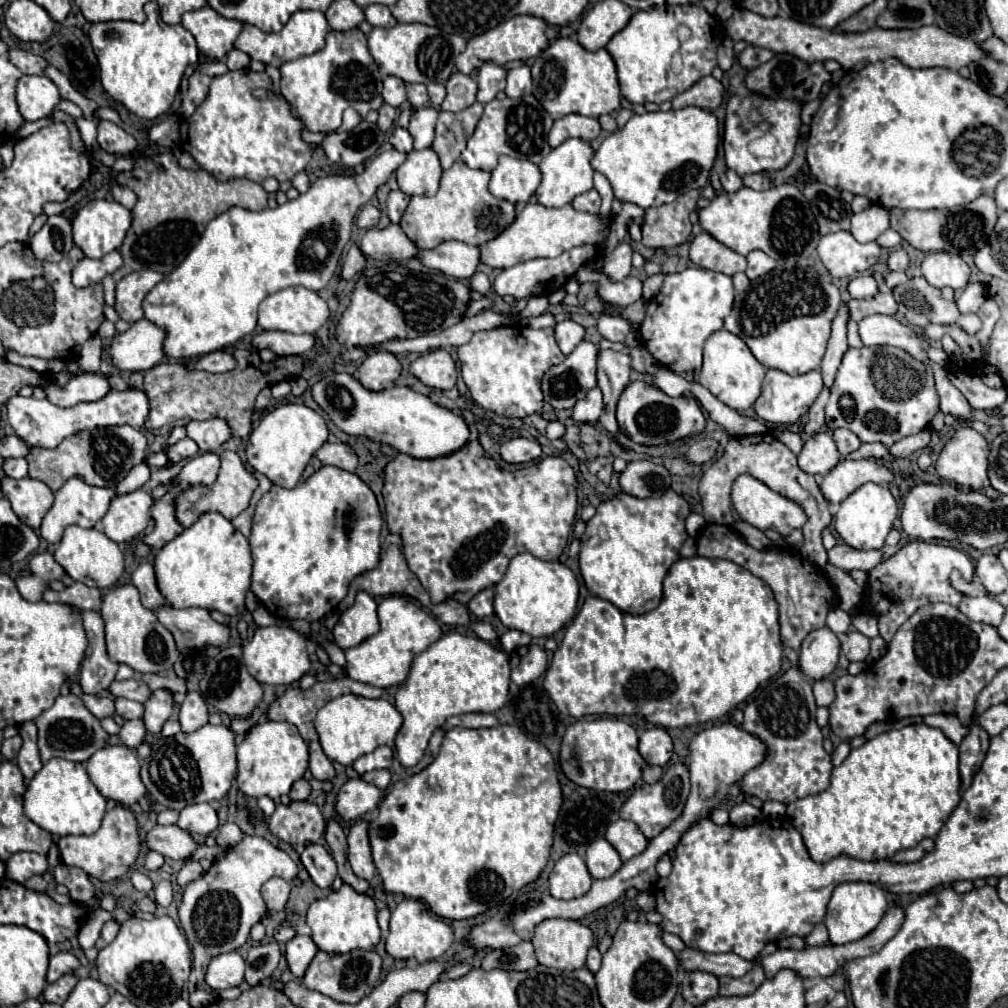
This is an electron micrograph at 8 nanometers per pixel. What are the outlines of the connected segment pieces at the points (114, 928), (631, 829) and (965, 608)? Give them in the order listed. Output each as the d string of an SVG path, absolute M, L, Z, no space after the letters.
M111 920L111 922L105 922L105 924L103 924L103 930L101 930L101 938L97 940L95 948L101 950L101 948L105 948L107 944L111 944L111 942L115 940L117 932L119 932L119 924L117 924L117 922L113 922L113 920Z
M617 820L613 822L607 832L605 832L607 842L611 842L611 846L619 852L621 860L627 862L633 856L641 854L647 848L647 838L641 834L641 830L629 822L629 820Z
M965 596L963 602L959 604L959 610L969 620L991 624L991 626L999 626L999 622L1005 614L1005 608L1001 604L997 604L995 600L991 600L989 596L977 596L977 598Z

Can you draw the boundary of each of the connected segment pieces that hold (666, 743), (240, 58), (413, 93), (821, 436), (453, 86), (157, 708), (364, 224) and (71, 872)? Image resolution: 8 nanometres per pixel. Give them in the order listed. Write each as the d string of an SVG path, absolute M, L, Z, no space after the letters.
M663 728L645 730L639 738L639 754L653 766L665 766L671 758L673 742Z
M231 50L231 52L227 54L227 68L229 68L229 70L249 68L249 56L243 54L241 50Z
M407 84L407 100L413 108L421 108L429 104L429 94L425 84Z
M817 432L803 444L801 454L797 456L797 464L807 474L825 476L833 466L837 466L839 458L841 456L837 452L835 440L825 432Z
M457 72L447 80L447 96L441 104L441 110L461 112L475 102L475 94L477 94L477 82Z
M155 690L153 696L145 702L143 722L149 734L159 734L161 726L173 714L173 696L169 690Z
M365 204L359 212L357 212L357 218L355 218L355 224L357 228L375 228L377 222L379 222L379 210L373 206L373 204Z
M59 864L53 872L55 882L57 884L65 884L69 888L69 896L75 902L89 902L93 898L97 898L97 890L91 884L91 880L87 878L87 874L79 868L67 866L67 864Z

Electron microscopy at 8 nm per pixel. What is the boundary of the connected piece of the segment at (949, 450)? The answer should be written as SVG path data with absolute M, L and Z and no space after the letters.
M963 426L945 442L935 462L937 476L961 490L981 490L987 478L987 454L987 440L971 426Z

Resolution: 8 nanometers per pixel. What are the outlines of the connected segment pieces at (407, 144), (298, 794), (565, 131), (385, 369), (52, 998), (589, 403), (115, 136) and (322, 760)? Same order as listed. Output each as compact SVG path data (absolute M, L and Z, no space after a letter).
M397 126L397 128L391 132L389 142L391 142L393 148L397 148L399 152L411 152L411 150L413 150L413 138L411 138L411 134L409 134L405 128L399 128L399 126Z
M305 778L297 780L297 782L291 786L291 792L289 792L289 798L291 798L291 800L307 800L309 796L311 796L311 784L309 784Z
M569 114L559 120L555 120L551 134L549 134L549 146L555 148L563 144L567 138L581 138L585 142L591 142L599 136L601 126L597 118L587 118L581 114Z
M375 352L359 366L359 382L373 392L391 388L401 374L399 360L389 352Z
M65 974L61 976L57 982L47 984L47 988L43 990L43 998L46 1002L55 1002L55 1004L63 1004L69 996L69 992L73 990L73 986L77 984L77 976L75 974Z
M593 388L583 400L573 406L575 424L595 424L603 412L603 394L599 388Z
M109 120L99 122L97 142L105 152L115 154L115 156L125 156L137 148L137 140L131 134L127 134L121 126L117 126Z
M319 742L309 744L309 770L317 780L331 780L335 776L331 760L325 756Z

